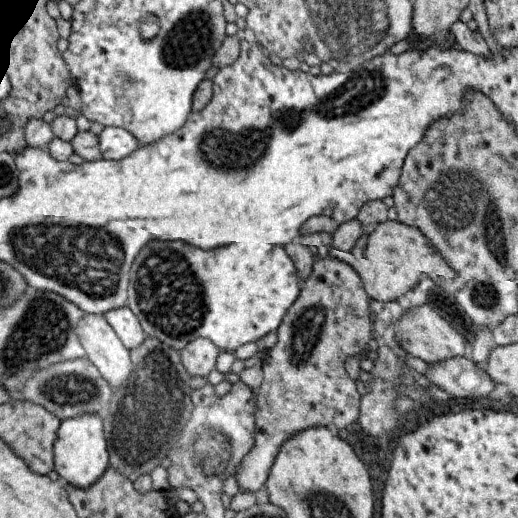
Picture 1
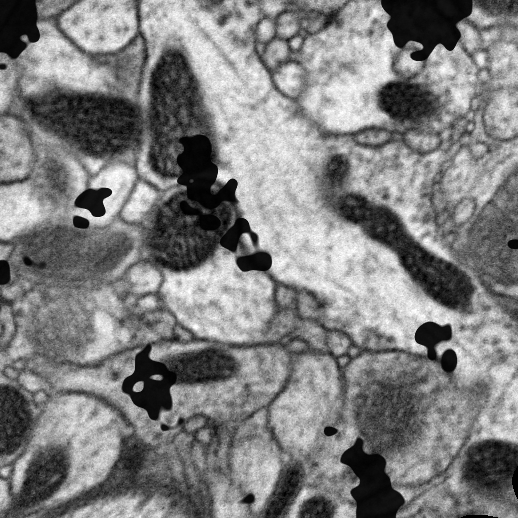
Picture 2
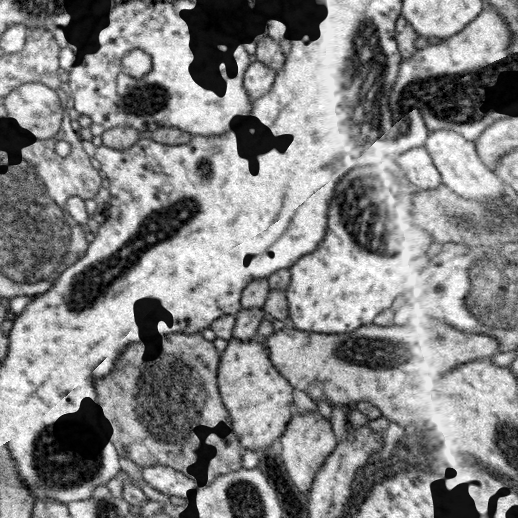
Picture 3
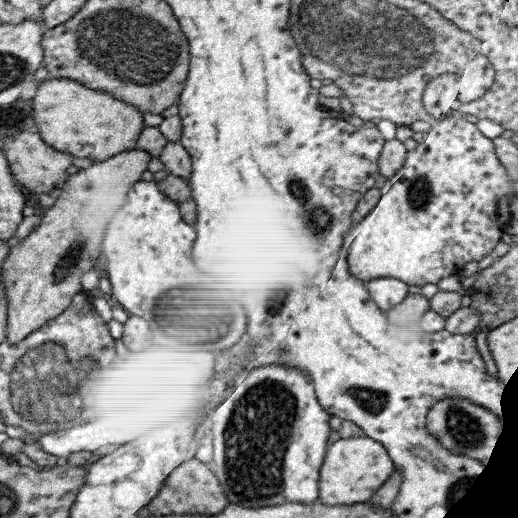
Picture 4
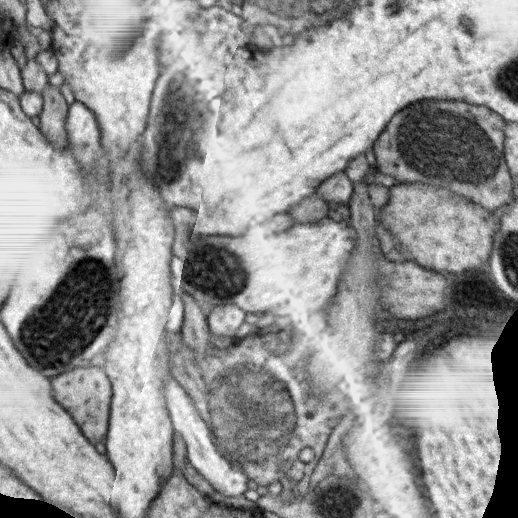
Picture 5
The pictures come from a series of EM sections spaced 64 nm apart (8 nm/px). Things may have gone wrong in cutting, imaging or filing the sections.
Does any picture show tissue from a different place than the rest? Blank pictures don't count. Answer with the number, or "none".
none

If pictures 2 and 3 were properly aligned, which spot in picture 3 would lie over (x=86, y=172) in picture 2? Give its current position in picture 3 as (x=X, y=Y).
(x=477, y=137)

